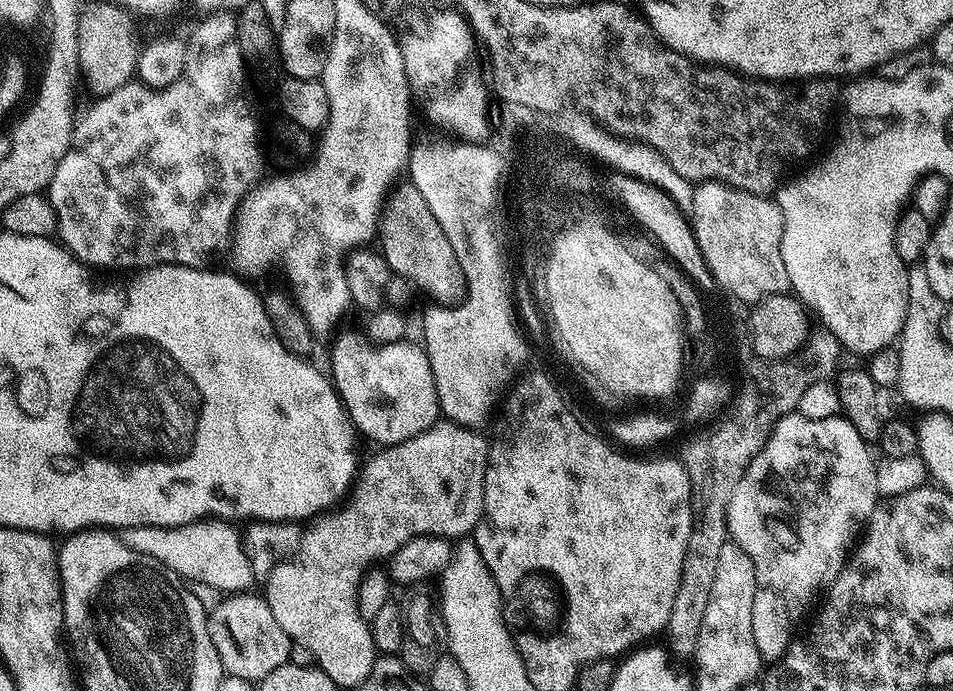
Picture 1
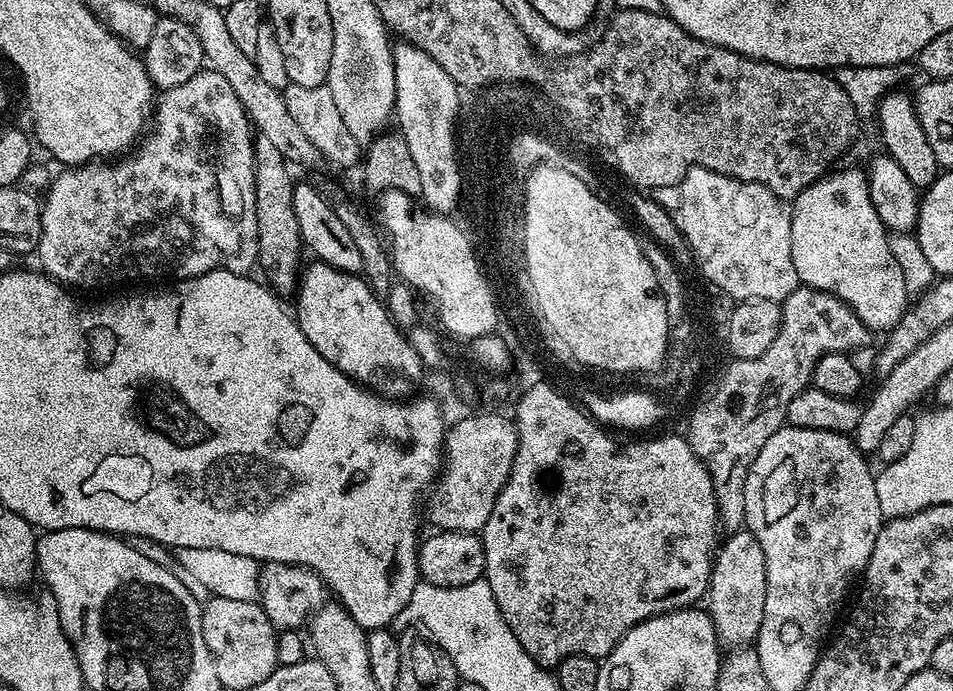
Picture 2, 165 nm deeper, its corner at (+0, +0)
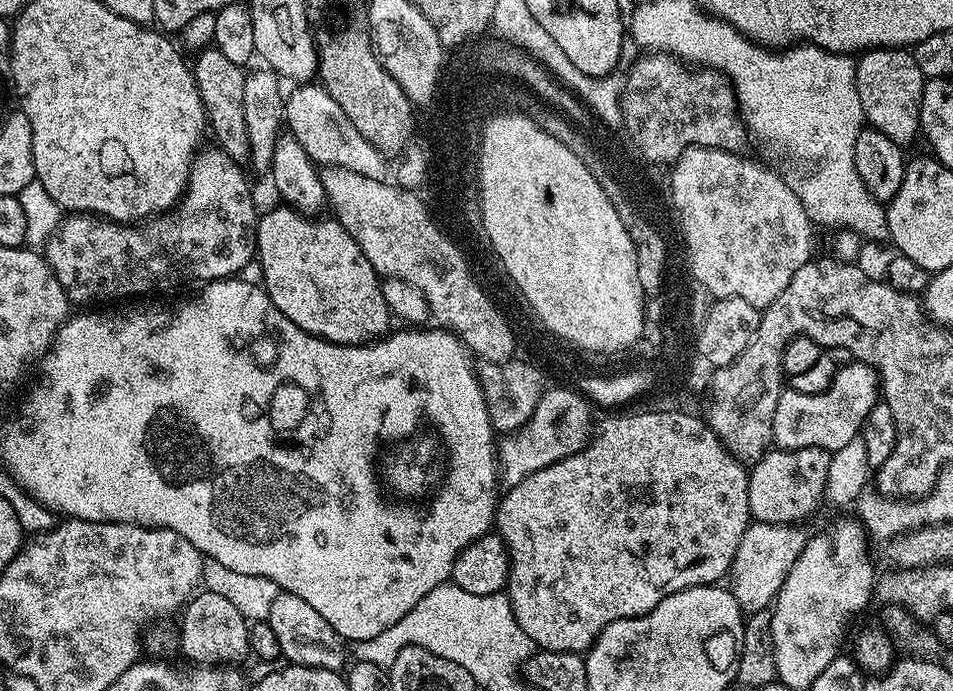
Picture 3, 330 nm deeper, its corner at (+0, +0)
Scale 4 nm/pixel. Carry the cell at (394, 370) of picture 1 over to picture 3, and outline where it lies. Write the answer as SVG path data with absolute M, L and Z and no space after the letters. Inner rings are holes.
M279 206L256 222L256 254L264 275L263 289L290 322L331 344L375 342L389 331L390 313L381 277L362 254L358 242L334 218L313 218Z

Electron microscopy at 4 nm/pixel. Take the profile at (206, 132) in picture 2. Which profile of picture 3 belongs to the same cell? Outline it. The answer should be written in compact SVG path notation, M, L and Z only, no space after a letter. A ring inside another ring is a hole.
M219 146L197 151L192 173L175 209L139 226L118 224L91 214L68 214L49 238L46 259L52 273L73 305L96 306L99 300L116 300L119 296L140 296L155 288L172 288L191 280L211 282L235 277L256 254L256 222L258 211L252 201L252 188L244 177L245 169L235 164Z

